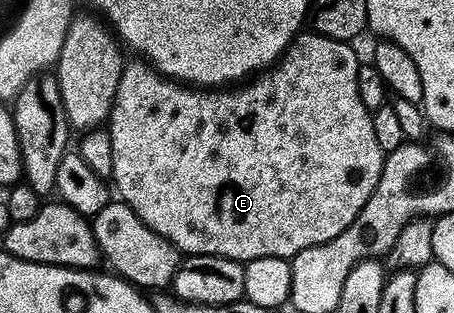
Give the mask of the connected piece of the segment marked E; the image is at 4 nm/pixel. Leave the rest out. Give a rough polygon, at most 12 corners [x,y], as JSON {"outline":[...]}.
{"outline":[[351,43],[233,88],[123,65],[112,186],[179,252],[290,260],[384,157]]}

